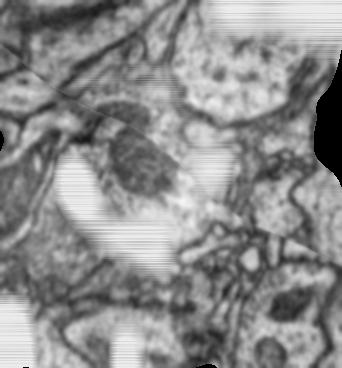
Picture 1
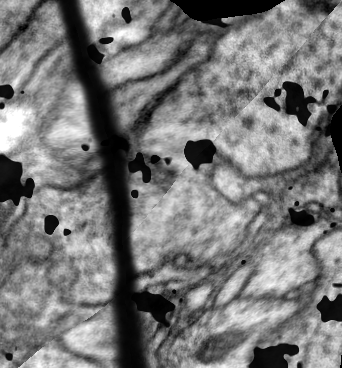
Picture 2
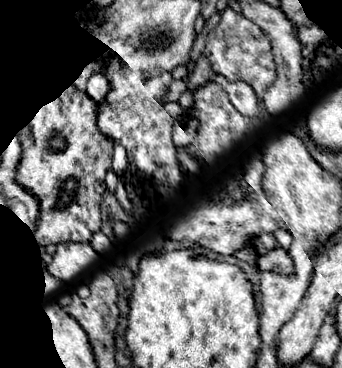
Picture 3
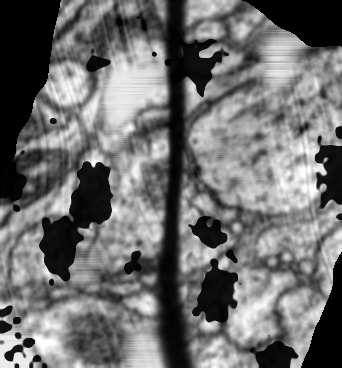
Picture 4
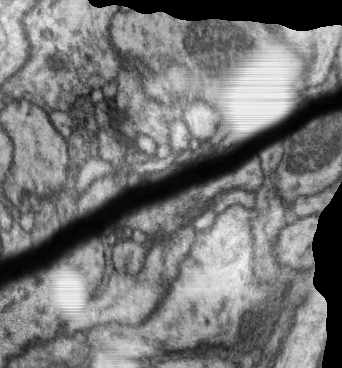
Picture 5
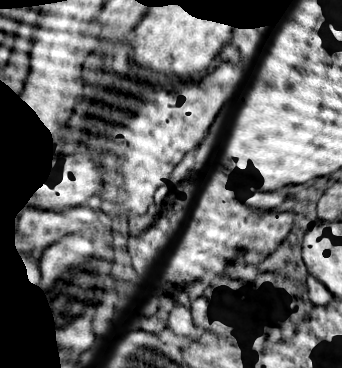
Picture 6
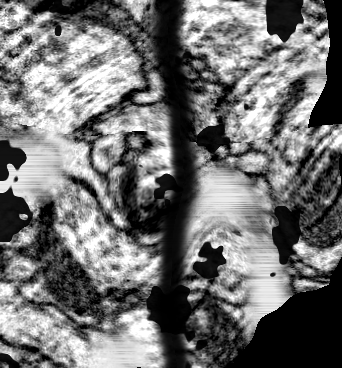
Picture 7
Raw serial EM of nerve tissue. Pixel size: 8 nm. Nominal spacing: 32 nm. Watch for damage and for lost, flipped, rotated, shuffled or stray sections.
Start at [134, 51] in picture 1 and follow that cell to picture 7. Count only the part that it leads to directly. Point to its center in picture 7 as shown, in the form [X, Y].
[109, 148]

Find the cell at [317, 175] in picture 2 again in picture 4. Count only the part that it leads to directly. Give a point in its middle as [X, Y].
[301, 240]

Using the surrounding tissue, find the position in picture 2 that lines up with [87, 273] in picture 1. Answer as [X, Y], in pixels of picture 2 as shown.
[59, 315]

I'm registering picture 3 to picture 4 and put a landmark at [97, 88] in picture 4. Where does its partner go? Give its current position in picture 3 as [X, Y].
[309, 137]

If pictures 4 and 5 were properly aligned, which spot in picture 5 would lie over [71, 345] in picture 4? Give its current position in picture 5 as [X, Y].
[242, 43]

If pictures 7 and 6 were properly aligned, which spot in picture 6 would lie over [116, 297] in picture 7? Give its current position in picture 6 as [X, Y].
[106, 159]

